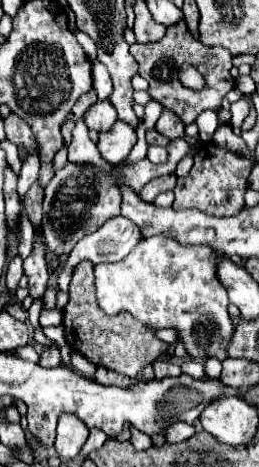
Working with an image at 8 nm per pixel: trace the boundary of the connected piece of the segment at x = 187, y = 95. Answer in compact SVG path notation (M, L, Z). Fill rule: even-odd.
M185 21L169 27L167 35L157 43L131 45L131 55L139 63L139 75L149 81L147 91L149 91L151 99L155 99L163 107L175 111L183 123L193 123L205 109L215 111L221 105L223 95L227 95L231 89L235 89L235 79L229 73L233 67L233 63L231 63L233 55L223 47L205 47L201 41L195 41L193 37L189 37L189 29L185 29ZM183 63L191 63L193 67L197 67L197 71L207 81L205 89L191 91L181 85L177 73Z

